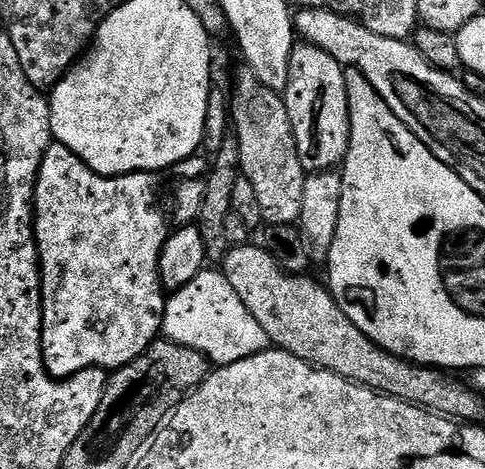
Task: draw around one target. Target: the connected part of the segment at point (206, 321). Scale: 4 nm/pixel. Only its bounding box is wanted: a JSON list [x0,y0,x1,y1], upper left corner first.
[161,268,271,367]

